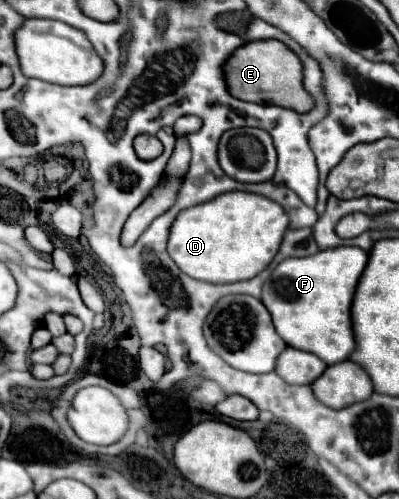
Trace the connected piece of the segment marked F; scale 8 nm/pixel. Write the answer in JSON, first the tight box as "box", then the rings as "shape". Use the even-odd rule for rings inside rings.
{"box":[261,246,367,364],"shape":[[[355,246],[327,248],[305,258],[283,260],[269,280],[265,280],[261,292],[261,302],[267,306],[283,342],[291,348],[315,354],[325,364],[347,360],[355,350],[349,308],[365,264],[367,252]]]}

